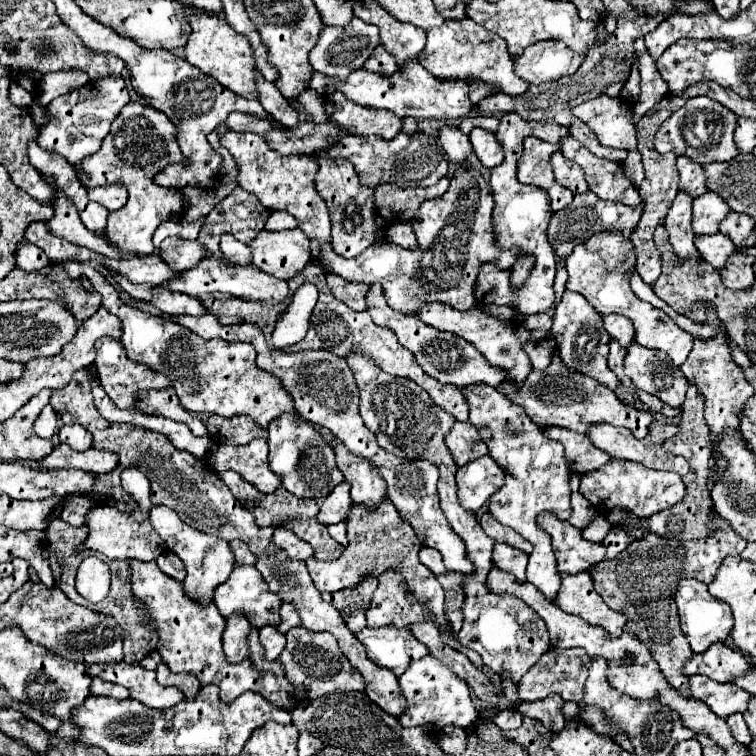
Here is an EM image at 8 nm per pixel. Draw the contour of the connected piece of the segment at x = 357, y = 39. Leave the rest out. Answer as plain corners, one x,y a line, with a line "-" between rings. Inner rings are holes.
353,18
345,28
327,28
321,32
319,42
311,50
311,66
313,70
335,78
335,66
361,68
377,44
377,26

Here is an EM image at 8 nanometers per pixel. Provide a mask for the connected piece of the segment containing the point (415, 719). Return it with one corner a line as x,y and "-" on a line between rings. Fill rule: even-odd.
425,656
413,664
409,664
409,668
403,672
403,676
399,678
401,690
409,702
407,714
401,720
403,726
433,726
435,728
443,728
447,724
455,724
461,728
469,728
469,724
473,724
473,720
479,718
477,708
471,702
471,692
469,686
449,670
449,666
441,660
437,660
435,656

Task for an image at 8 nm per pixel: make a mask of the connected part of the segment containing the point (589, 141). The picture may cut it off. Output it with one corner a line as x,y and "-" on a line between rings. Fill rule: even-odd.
667,12
667,14
657,14
657,16
645,16
645,14
639,14
635,16
635,20
617,20
617,30
603,42
599,44
597,48
589,50
587,52
587,58
585,62
581,64
581,68
573,74
573,76
565,76
561,80
555,80
555,82
549,82
549,84
539,84
539,86
531,86
523,96
507,96
507,94
495,94
495,96
489,96
485,100
479,102
479,110
481,112
517,112
523,120
535,120
535,122
557,122
565,128
569,128
571,136
575,136
581,144
585,144
585,148
589,148
595,156
601,156
601,158
609,158
609,160
625,160
627,158
627,152
625,150
613,150
613,148
603,148
597,138
593,136
593,132
579,120
573,116
573,106
577,104
583,104
585,100
593,100
601,94
607,94
611,98
617,98
621,88
625,86
627,78
629,78
629,70
631,70
631,64
633,64
633,42
643,36
645,32
653,32
661,20
665,20
667,16
675,14
673,12

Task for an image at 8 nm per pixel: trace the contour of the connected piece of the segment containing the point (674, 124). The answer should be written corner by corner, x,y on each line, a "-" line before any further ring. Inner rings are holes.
697,96
691,98
683,108
679,108
675,114
671,114
661,128
655,134
655,150
659,154
665,152
675,152
677,156
687,156
693,162
699,164
709,164
709,162
729,162
735,156
739,156
739,150
733,142
733,132
735,132
735,122
737,116
721,106
719,102
707,98
707,96

